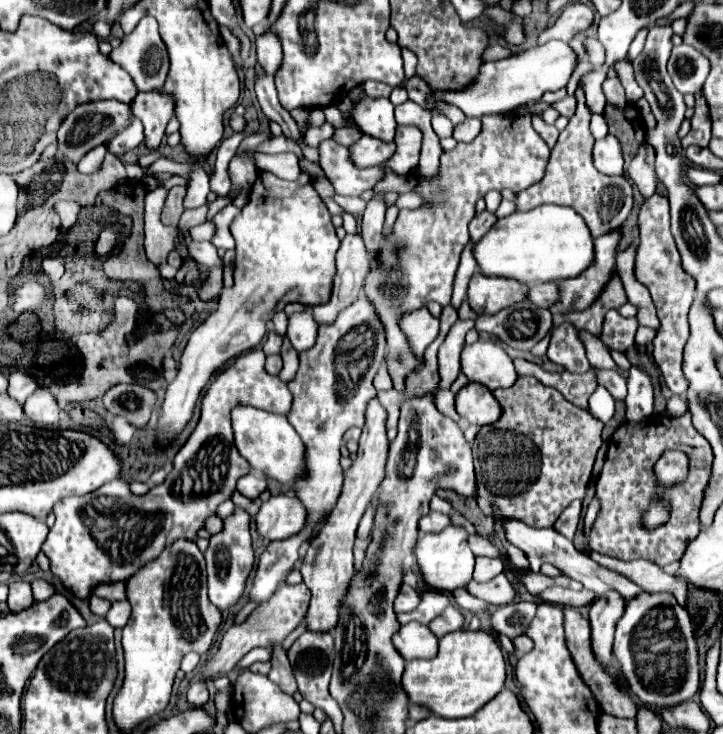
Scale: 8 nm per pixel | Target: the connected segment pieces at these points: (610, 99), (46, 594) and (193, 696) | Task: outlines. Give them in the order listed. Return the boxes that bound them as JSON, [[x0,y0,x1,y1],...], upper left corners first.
[[604,70,628,110],[32,580,54,600],[186,684,208,706]]

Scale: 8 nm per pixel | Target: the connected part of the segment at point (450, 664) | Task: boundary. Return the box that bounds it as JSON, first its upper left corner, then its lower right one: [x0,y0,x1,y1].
[402,630,506,718]

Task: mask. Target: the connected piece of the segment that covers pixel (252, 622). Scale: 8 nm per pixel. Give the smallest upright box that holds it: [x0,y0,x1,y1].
[200,584,310,680]

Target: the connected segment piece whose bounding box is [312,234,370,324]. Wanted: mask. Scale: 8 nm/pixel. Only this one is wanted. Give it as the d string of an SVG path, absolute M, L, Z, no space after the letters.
M348 234L342 240L342 246L336 254L336 266L338 266L338 272L334 276L330 300L326 304L312 308L314 320L318 324L332 324L338 312L348 308L362 292L364 276L368 274L370 262L360 234L356 236Z

